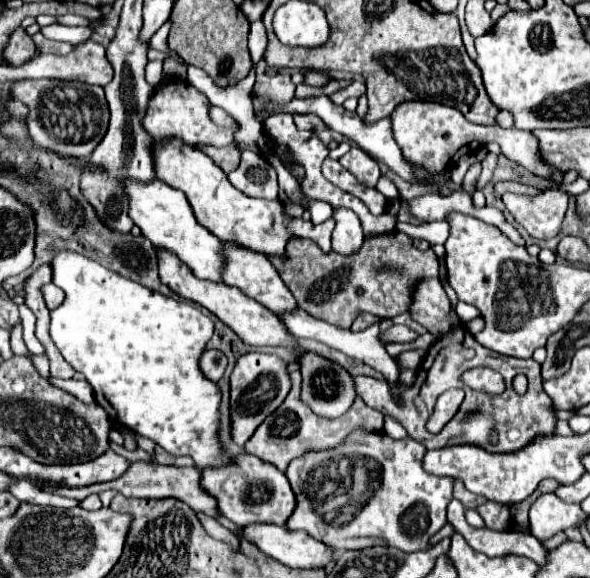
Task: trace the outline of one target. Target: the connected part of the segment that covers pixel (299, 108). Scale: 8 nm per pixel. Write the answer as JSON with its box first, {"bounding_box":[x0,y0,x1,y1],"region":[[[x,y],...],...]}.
{"bounding_box":[285,96,433,186],"region":[[[309,96],[309,98],[293,98],[287,106],[285,112],[293,114],[317,114],[331,130],[351,138],[355,144],[359,144],[369,156],[373,156],[377,162],[385,164],[389,170],[393,170],[395,174],[399,174],[403,180],[411,182],[411,184],[419,184],[419,186],[433,186],[433,174],[429,174],[427,170],[423,170],[423,166],[415,166],[409,160],[405,160],[403,152],[399,150],[393,134],[391,134],[391,120],[389,118],[381,118],[375,124],[367,124],[363,118],[359,118],[355,112],[347,112],[343,106],[335,106],[327,96]]]}

